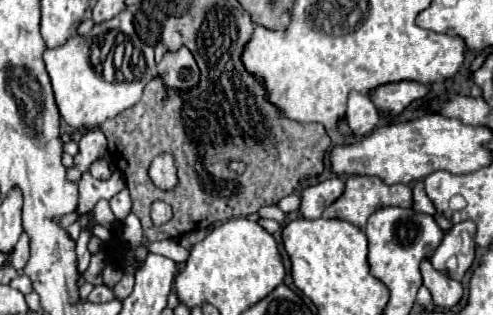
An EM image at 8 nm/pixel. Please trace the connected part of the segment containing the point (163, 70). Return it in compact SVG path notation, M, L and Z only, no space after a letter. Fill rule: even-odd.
M180 48L178 52L164 54L158 64L158 76L162 76L164 84L174 90L188 90L198 84L200 70L188 48Z

